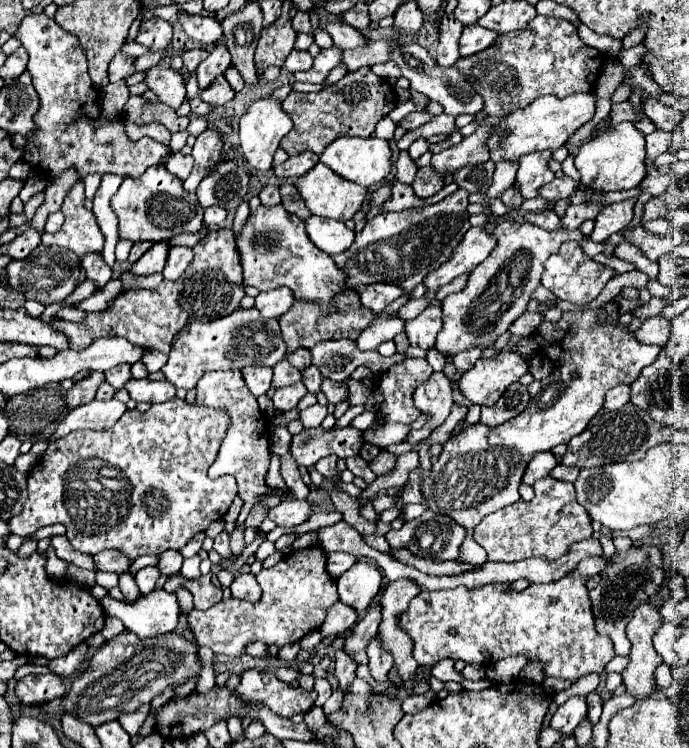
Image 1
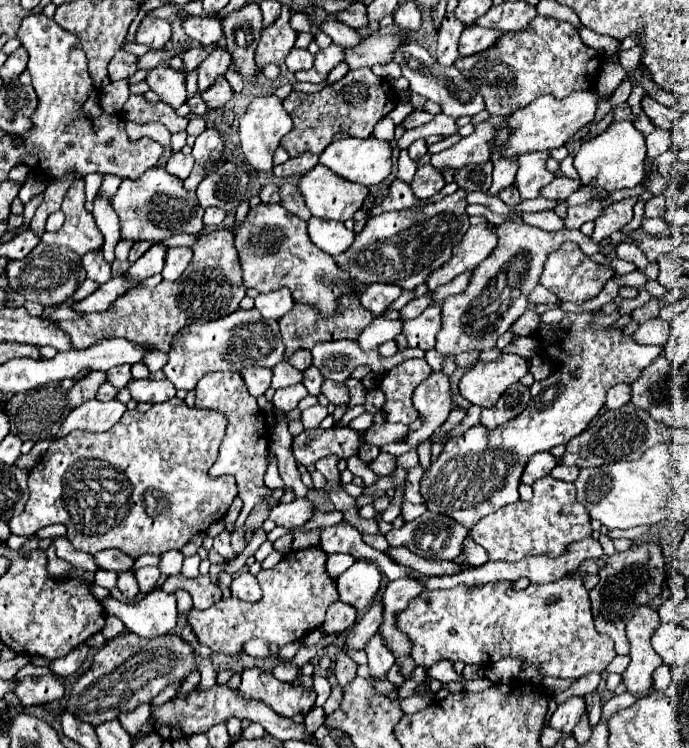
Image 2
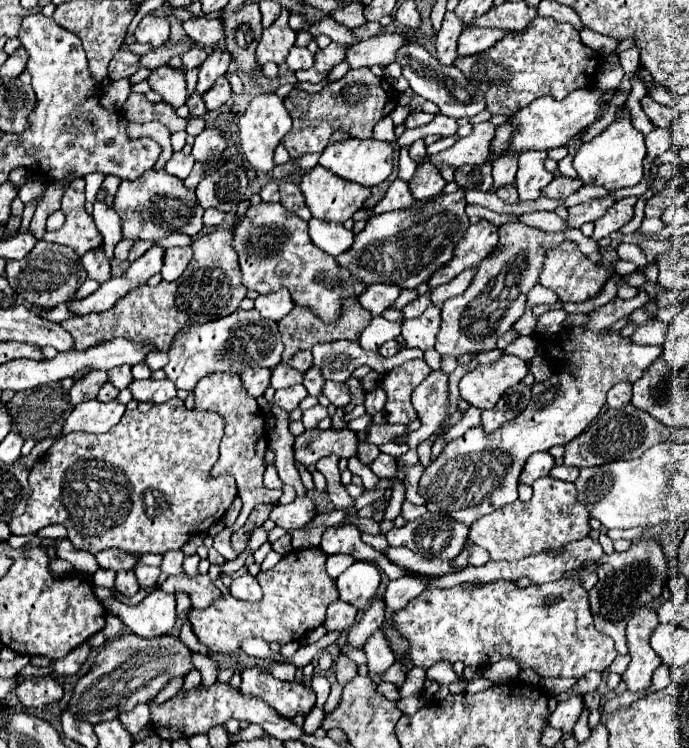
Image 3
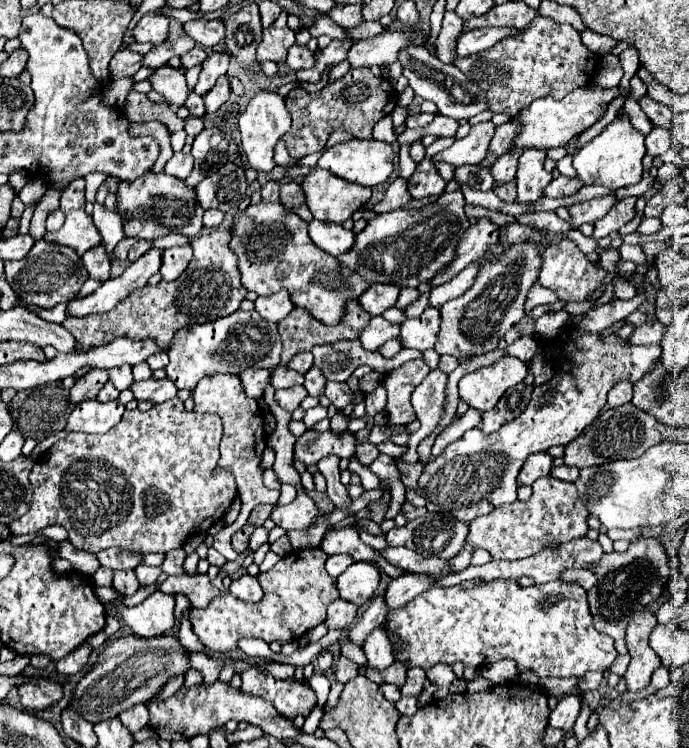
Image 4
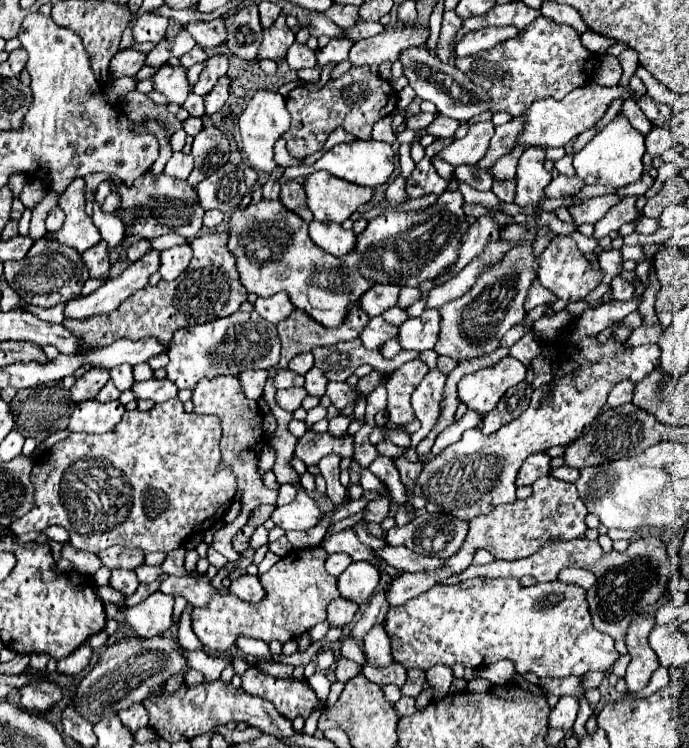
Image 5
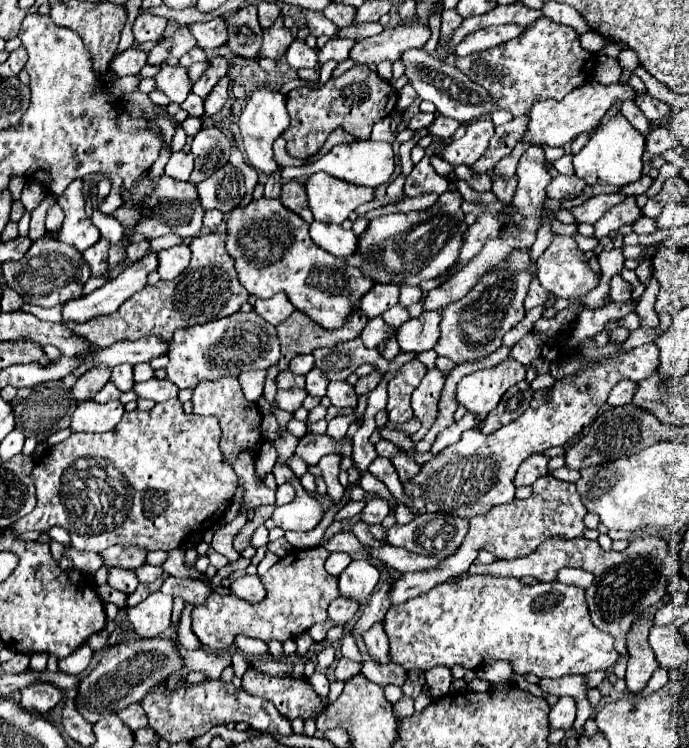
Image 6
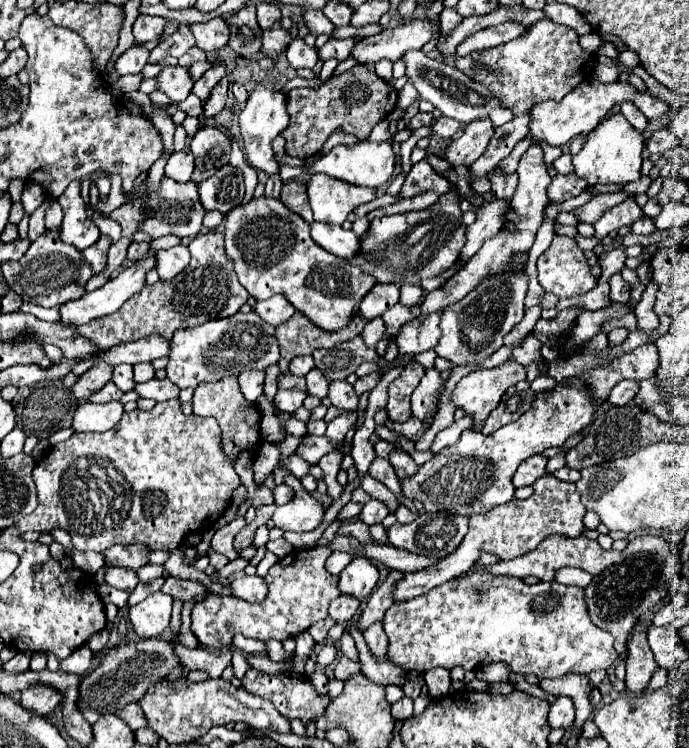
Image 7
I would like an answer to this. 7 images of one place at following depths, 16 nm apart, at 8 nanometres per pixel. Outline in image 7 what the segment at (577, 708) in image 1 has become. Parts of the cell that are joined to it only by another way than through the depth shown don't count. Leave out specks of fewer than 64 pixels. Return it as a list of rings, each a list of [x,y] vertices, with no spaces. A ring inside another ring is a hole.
[[[558,696],[556,702],[550,706],[550,712],[548,712],[548,724],[550,728],[570,728],[574,724],[574,704],[572,704],[572,698],[568,696]]]

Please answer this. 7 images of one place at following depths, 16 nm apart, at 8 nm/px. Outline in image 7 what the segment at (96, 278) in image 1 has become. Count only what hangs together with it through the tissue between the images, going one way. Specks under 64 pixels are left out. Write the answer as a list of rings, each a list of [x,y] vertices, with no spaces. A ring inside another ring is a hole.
[[[100,236],[100,240],[86,248],[82,254],[84,254],[84,260],[90,264],[92,268],[92,274],[98,276],[104,268],[106,268],[106,256],[108,256],[108,248],[110,248],[110,240],[106,236]]]

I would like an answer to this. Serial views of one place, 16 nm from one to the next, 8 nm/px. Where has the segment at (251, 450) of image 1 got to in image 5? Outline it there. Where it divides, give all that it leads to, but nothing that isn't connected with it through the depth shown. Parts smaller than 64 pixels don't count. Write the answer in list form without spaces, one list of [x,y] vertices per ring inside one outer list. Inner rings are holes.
[[[216,376],[212,380],[200,380],[198,386],[194,388],[192,400],[194,400],[194,410],[200,414],[216,414],[222,420],[222,442],[220,442],[220,452],[222,452],[222,460],[220,464],[230,468],[238,480],[238,490],[242,492],[242,509],[238,518],[230,524],[220,528],[214,534],[214,542],[212,546],[226,556],[230,562],[238,560],[240,554],[232,548],[232,536],[248,522],[250,512],[260,506],[260,504],[276,504],[278,498],[278,490],[268,490],[262,482],[262,474],[258,468],[260,456],[262,456],[262,448],[266,444],[266,436],[262,430],[262,410],[258,406],[256,400],[248,400],[244,394],[244,390],[240,388],[240,380],[238,376]]]

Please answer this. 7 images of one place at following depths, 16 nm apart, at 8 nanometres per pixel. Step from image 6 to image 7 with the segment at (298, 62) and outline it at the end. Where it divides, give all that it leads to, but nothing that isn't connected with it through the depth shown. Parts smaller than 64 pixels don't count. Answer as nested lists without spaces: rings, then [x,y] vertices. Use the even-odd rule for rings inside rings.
[[[294,38],[292,44],[286,50],[286,58],[288,58],[288,62],[290,62],[290,66],[294,70],[298,70],[298,68],[314,68],[316,62],[318,62],[318,54],[316,52],[318,50],[310,48],[304,40]]]

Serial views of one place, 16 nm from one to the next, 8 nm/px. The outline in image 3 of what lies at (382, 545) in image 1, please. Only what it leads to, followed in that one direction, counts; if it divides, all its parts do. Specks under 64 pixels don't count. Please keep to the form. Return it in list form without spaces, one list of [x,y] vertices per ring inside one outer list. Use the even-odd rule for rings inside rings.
[[[362,534],[362,540],[364,540],[368,546],[372,546],[372,548],[376,548],[376,550],[380,550],[380,552],[384,552],[384,550],[388,548],[388,542],[386,542],[386,538],[384,538],[382,534],[376,534],[376,536]]]

